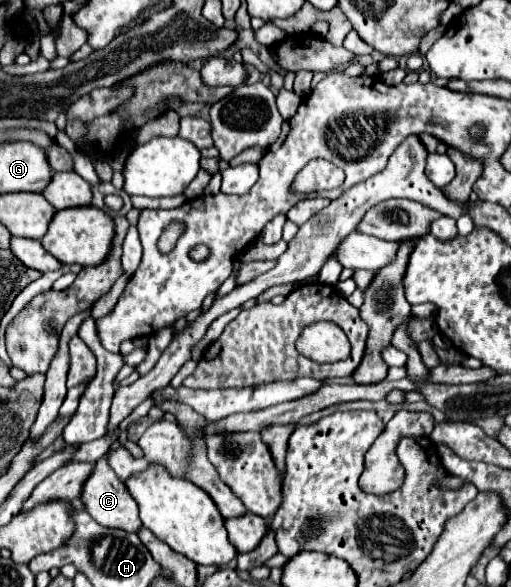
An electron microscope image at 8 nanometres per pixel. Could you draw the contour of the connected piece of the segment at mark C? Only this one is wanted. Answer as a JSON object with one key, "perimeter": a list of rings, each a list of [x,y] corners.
{"perimeter":[[[101,458],[101,460],[95,462],[95,468],[93,468],[91,476],[85,480],[85,484],[81,488],[81,502],[85,506],[85,512],[93,520],[97,520],[101,526],[121,528],[121,530],[129,530],[129,532],[137,532],[137,528],[141,526],[137,502],[133,500],[133,496],[129,496],[129,490],[125,488],[125,484],[107,466],[105,458]]]}

